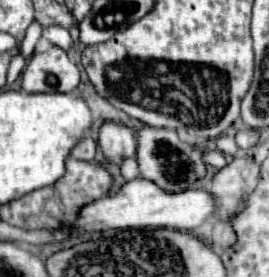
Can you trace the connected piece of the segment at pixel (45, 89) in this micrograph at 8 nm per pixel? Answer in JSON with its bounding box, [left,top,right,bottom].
[22,47,80,93]

